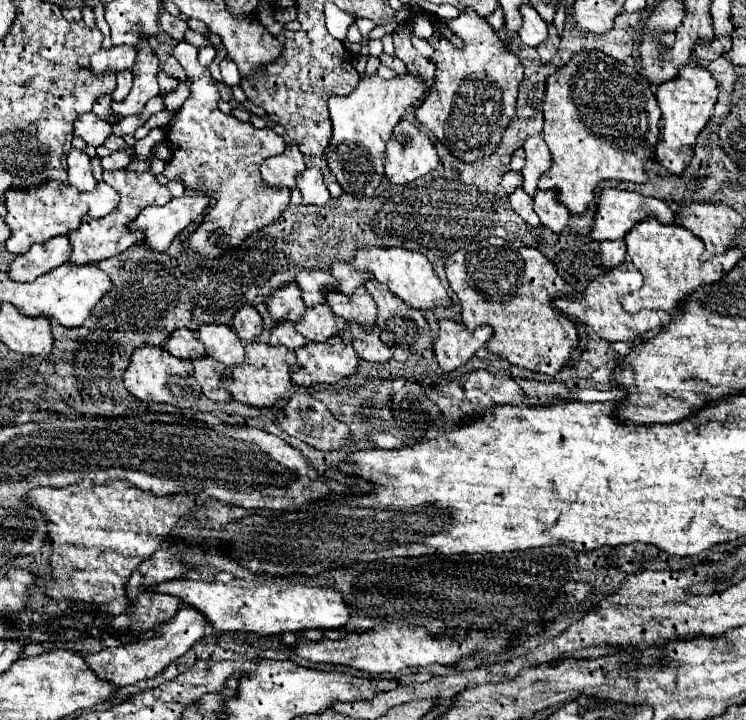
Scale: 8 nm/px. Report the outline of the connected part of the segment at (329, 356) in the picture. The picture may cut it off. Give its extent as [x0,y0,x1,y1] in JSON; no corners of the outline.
[292,337,358,387]

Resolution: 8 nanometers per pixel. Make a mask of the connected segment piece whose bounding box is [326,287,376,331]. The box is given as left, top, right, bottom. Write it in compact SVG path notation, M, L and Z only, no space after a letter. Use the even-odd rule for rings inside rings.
M358 287L352 297L346 297L340 291L332 291L326 295L326 303L338 317L364 325L368 331L372 331L376 321L376 303L370 299L364 287Z

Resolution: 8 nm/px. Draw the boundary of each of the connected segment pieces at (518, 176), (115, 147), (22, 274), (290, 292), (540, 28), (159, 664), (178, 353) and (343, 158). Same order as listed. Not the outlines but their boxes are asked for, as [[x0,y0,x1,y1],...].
[[502,171,522,195],[104,135,134,157],[8,235,70,281],[266,283,306,323],[518,7,548,47],[88,605,214,687],[166,329,206,359],[328,75,424,197]]

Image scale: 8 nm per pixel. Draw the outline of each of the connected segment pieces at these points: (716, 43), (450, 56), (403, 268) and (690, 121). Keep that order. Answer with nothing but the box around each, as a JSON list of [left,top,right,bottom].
[[694,37,730,61],[416,11,522,163],[358,247,452,309],[656,65,718,177]]

